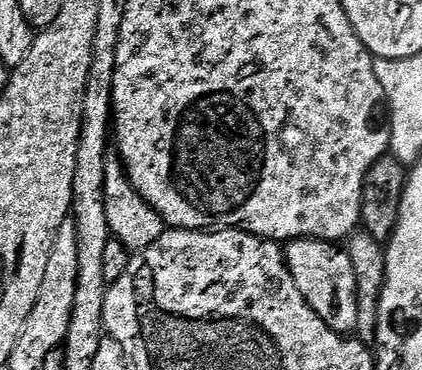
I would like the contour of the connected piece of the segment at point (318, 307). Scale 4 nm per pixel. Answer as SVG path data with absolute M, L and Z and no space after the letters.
M309 237L291 240L285 247L286 264L301 296L308 302L315 317L338 335L349 335L358 322L358 286L347 249L333 241Z

